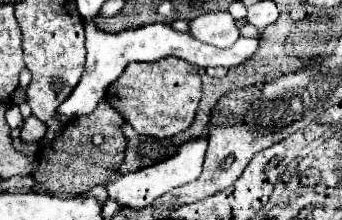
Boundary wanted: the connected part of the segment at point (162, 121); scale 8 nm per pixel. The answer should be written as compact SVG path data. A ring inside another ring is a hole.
M165 58L149 64L131 62L127 64L127 70L107 88L105 98L139 134L169 138L193 124L201 102L201 74L199 68L179 58Z

